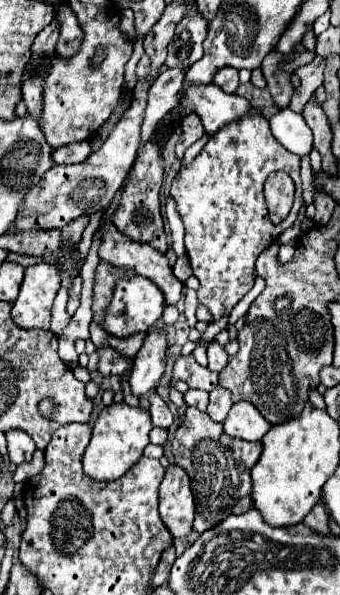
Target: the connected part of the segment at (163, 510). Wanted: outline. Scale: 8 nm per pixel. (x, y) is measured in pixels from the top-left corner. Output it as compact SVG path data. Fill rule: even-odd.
M169 465L159 485L159 513L173 537L187 537L193 529L195 501L183 467Z

